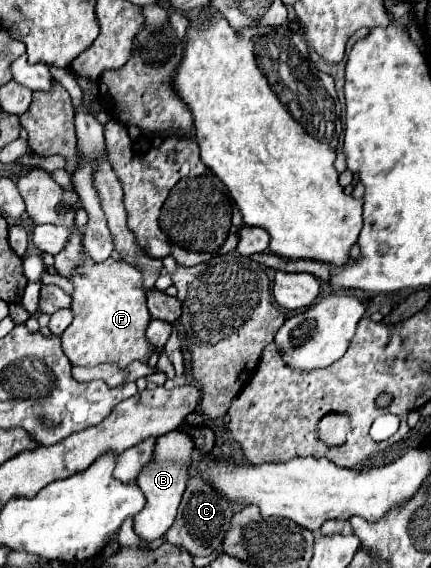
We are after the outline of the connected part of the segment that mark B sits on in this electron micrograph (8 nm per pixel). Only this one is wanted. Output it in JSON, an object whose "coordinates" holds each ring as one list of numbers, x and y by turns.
{"coordinates":[[175,429,171,433,165,433,157,437,155,441,155,453,145,465,137,477,137,485,141,487,147,503,143,511,139,511,133,521,135,521,135,533,147,541,159,539,165,535,165,531,173,525,177,507,181,501,181,495,185,491,187,479,189,479,189,469,193,465,193,453,195,453,195,443,193,437,181,429]]}

